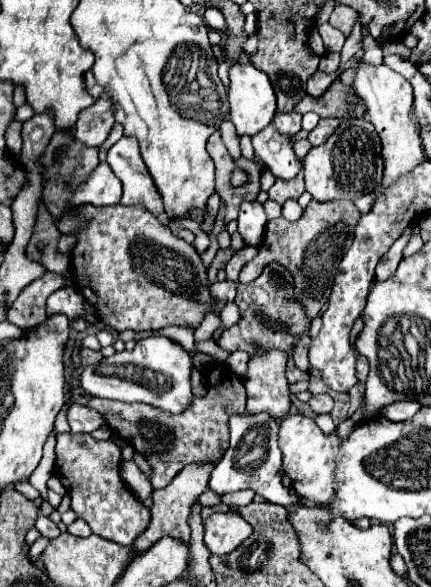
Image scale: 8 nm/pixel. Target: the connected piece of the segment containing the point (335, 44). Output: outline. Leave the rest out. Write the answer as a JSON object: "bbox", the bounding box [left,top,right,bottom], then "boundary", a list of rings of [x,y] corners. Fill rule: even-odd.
{"bbox":[318,23,346,51],"boundary":[[[324,23],[324,25],[318,25],[318,31],[322,35],[322,41],[324,41],[324,47],[326,51],[340,51],[344,41],[346,41],[346,35],[342,35],[342,31],[334,29],[332,25]]]}

